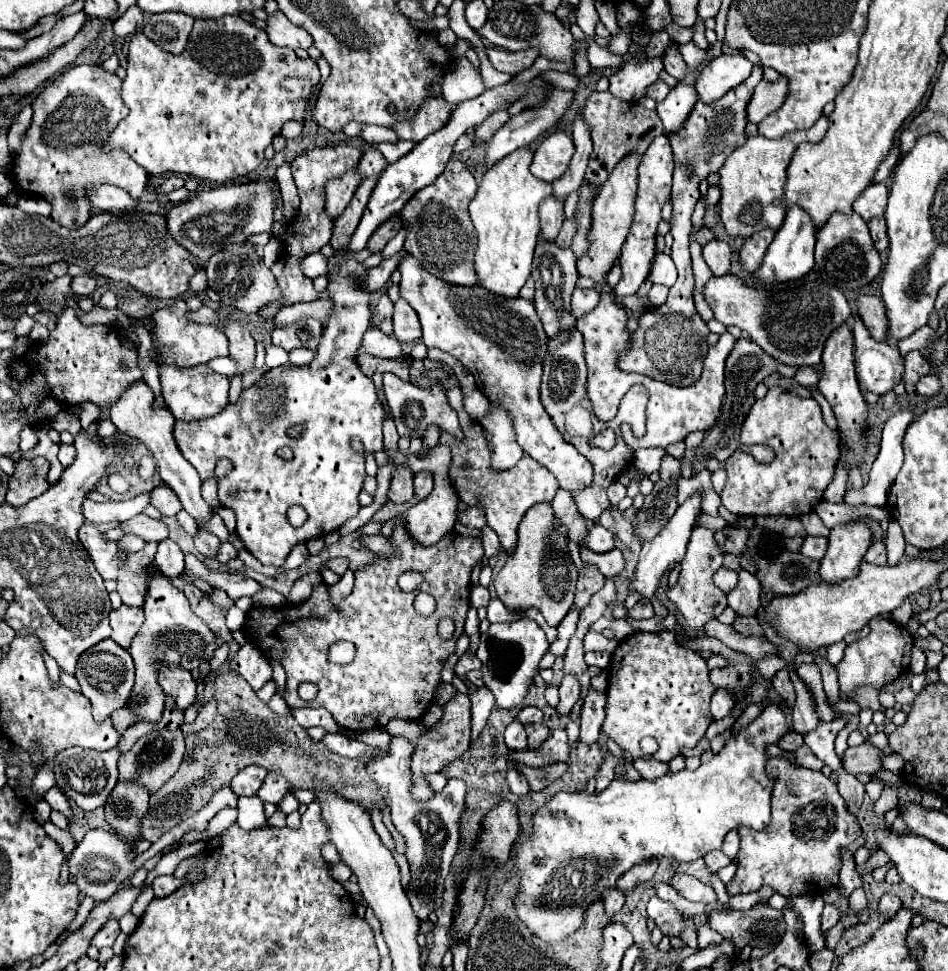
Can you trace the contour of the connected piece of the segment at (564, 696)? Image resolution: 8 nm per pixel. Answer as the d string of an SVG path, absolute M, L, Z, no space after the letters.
M565 676L561 686L559 686L559 704L557 704L557 716L563 718L563 716L569 716L573 704L577 702L579 698L579 682L573 678L573 676Z

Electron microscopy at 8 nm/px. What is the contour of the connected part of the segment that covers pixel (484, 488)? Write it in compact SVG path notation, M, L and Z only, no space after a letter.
M459 386L449 388L447 398L449 398L449 404L453 406L453 410L457 410L461 428L465 432L463 442L457 442L453 436L447 436L447 434L443 434L439 438L439 444L447 444L453 452L453 462L451 462L451 470L449 470L453 486L457 488L459 498L465 504L481 506L485 510L487 526L497 532L503 548L509 552L511 548L517 546L517 526L519 526L523 514L535 502L551 502L555 498L555 492L559 492L559 484L557 484L555 476L551 476L551 472L547 472L547 468L537 464L527 454L511 470L505 470L505 472L491 470L491 466L489 466L489 458L491 458L489 444L483 436L483 430L481 430L479 422L471 420L469 414L463 410L463 392L461 392L461 388Z

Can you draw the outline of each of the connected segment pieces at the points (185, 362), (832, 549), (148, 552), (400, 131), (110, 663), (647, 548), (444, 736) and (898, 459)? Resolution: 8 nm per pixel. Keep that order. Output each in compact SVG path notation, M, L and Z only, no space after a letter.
M177 300L173 306L161 308L151 316L155 320L153 334L159 338L163 360L167 364L179 364L181 368L187 368L187 366L207 364L209 360L213 360L217 356L229 356L229 340L227 340L227 336L221 330L213 328L213 326L201 326L201 324L189 322L185 318L187 312L189 312L189 308L185 306L185 302Z
M861 520L837 524L829 536L829 548L821 560L821 578L829 584L859 574L859 564L871 546L871 530Z
M89 522L83 524L83 528L79 528L79 542L83 544L83 548L87 548L97 572L103 576L103 580L115 580L119 582L119 594L123 604L127 606L141 606L143 604L143 596L147 592L147 564L153 560L155 556L155 544L147 542L143 550L139 550L137 554L127 554L123 550L117 548L115 542L105 540L105 536L101 532L97 532L97 528Z
M443 96L427 98L411 120L403 120L403 122L395 124L393 130L401 140L421 142L425 136L443 128L447 124L447 120L451 118L451 112L455 112L455 108L457 108L457 104L447 102Z
M109 638L101 640L99 644L91 646L87 652L81 654L81 658L77 662L75 678L81 684L83 696L87 696L91 700L91 704L93 704L95 722L103 722L117 708L123 708L127 704L127 700L129 700L133 680L135 680L135 668L133 668L131 654L125 648L121 648L119 644L115 644L113 640L109 640Z
M695 492L689 500L685 500L677 512L671 516L671 520L665 524L665 528L649 542L643 542L643 550L641 550L641 556L639 556L639 564L637 564L637 570L635 570L635 580L629 584L629 590L633 592L641 592L645 598L651 598L659 586L659 580L663 576L663 572L669 568L669 564L675 564L675 562L681 562L683 556L685 556L685 550L687 550L687 544L689 544L689 536L691 536L691 530L693 530L693 524L695 524L695 518L701 514L701 492Z
M457 694L453 700L449 700L445 704L445 714L443 714L439 726L427 728L415 746L415 752L411 758L411 770L413 770L411 794L417 800L429 800L429 796L435 794L427 782L427 776L441 772L447 764L457 760L469 748L469 742L471 742L469 734L471 734L471 702L469 702L469 696Z
M909 410L893 414L885 428L883 428L883 440L877 460L873 462L873 468L869 472L869 482L855 490L847 490L843 502L849 506L885 506L887 504L887 492L891 484L895 482L895 476L903 464L903 436L913 420L913 414Z

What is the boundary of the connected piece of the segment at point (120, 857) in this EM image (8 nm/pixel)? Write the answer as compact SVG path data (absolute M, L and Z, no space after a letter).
M89 830L85 834L85 838L75 846L73 854L69 856L69 868L71 868L71 876L69 880L73 884L77 884L77 888L101 902L101 900L107 900L107 896L113 896L117 892L117 886L133 872L133 864L129 860L129 852L131 852L131 844L123 842L119 836L115 836L113 832L107 832L107 830Z

